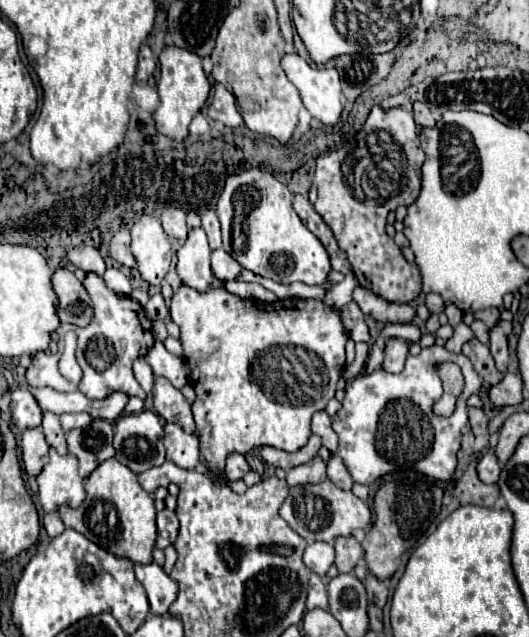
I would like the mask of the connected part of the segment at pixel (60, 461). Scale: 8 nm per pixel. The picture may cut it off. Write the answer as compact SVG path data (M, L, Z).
M50 449L50 461L36 477L36 481L44 513L56 511L60 505L76 509L76 505L84 501L84 485L82 477L78 475L76 457L72 457L72 453L58 455L56 449Z

